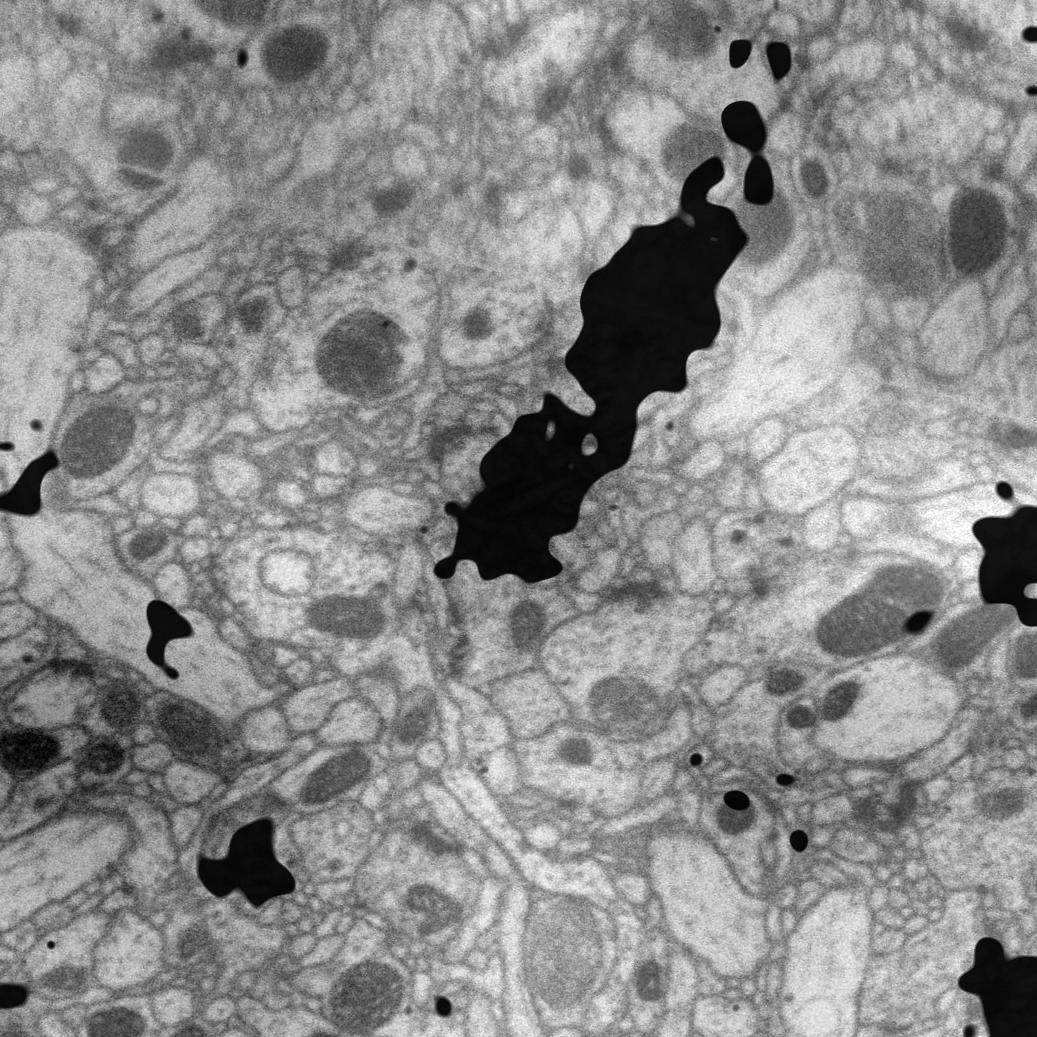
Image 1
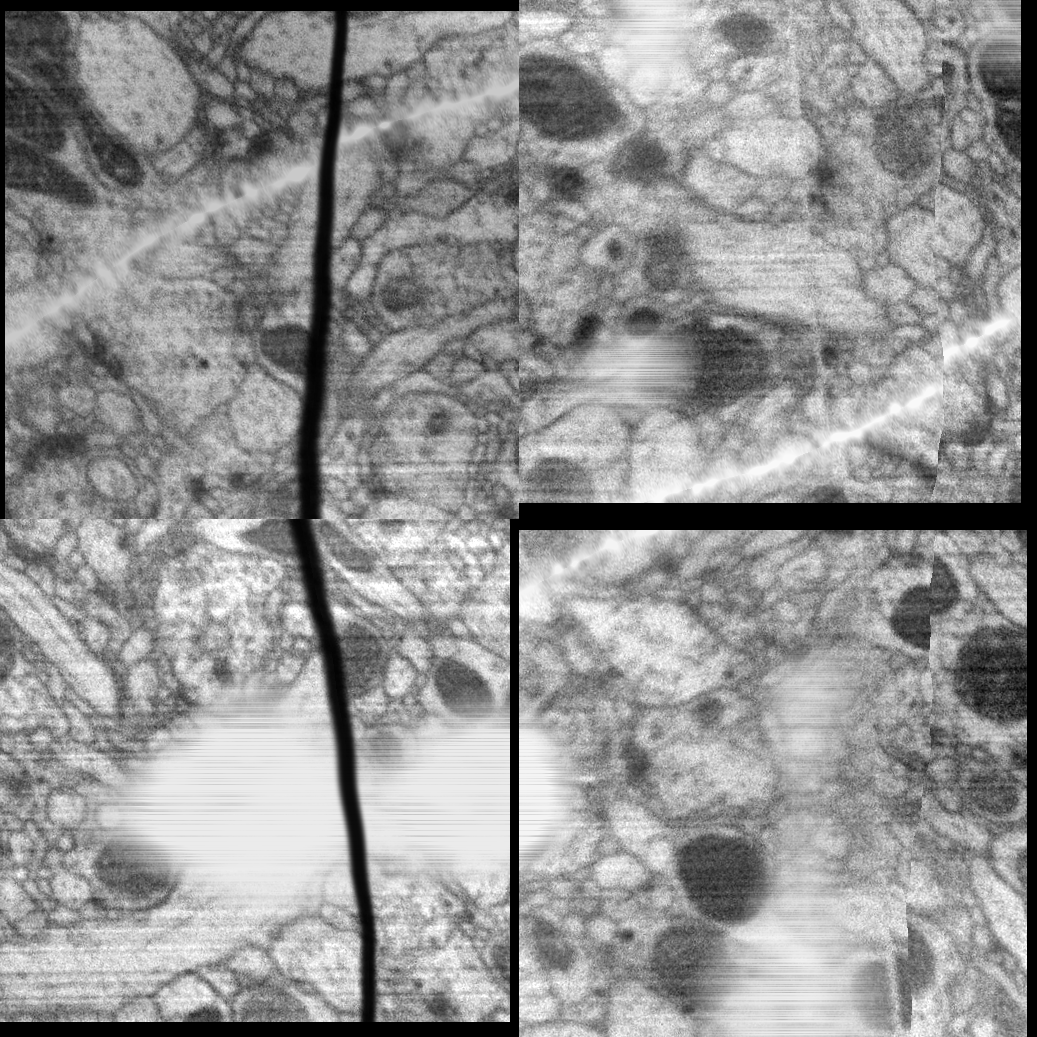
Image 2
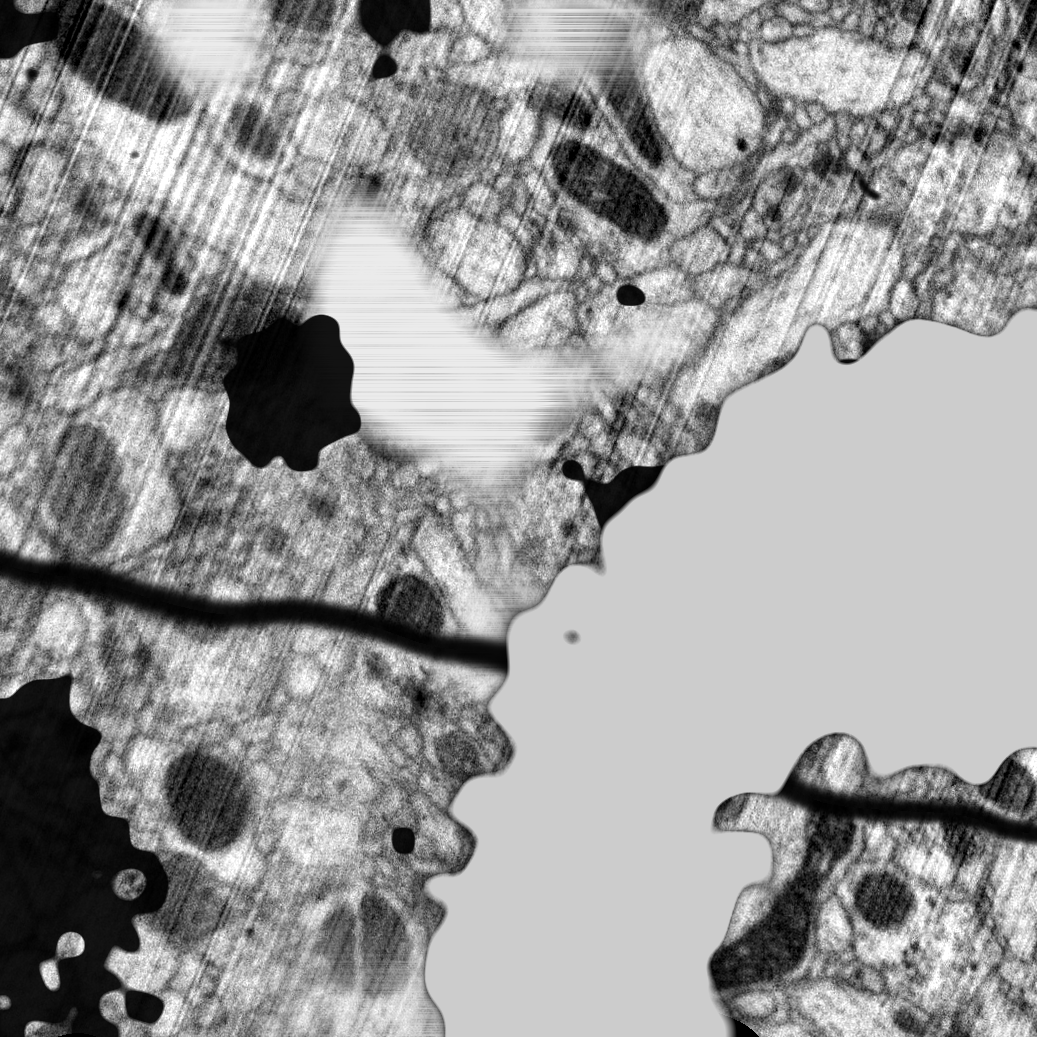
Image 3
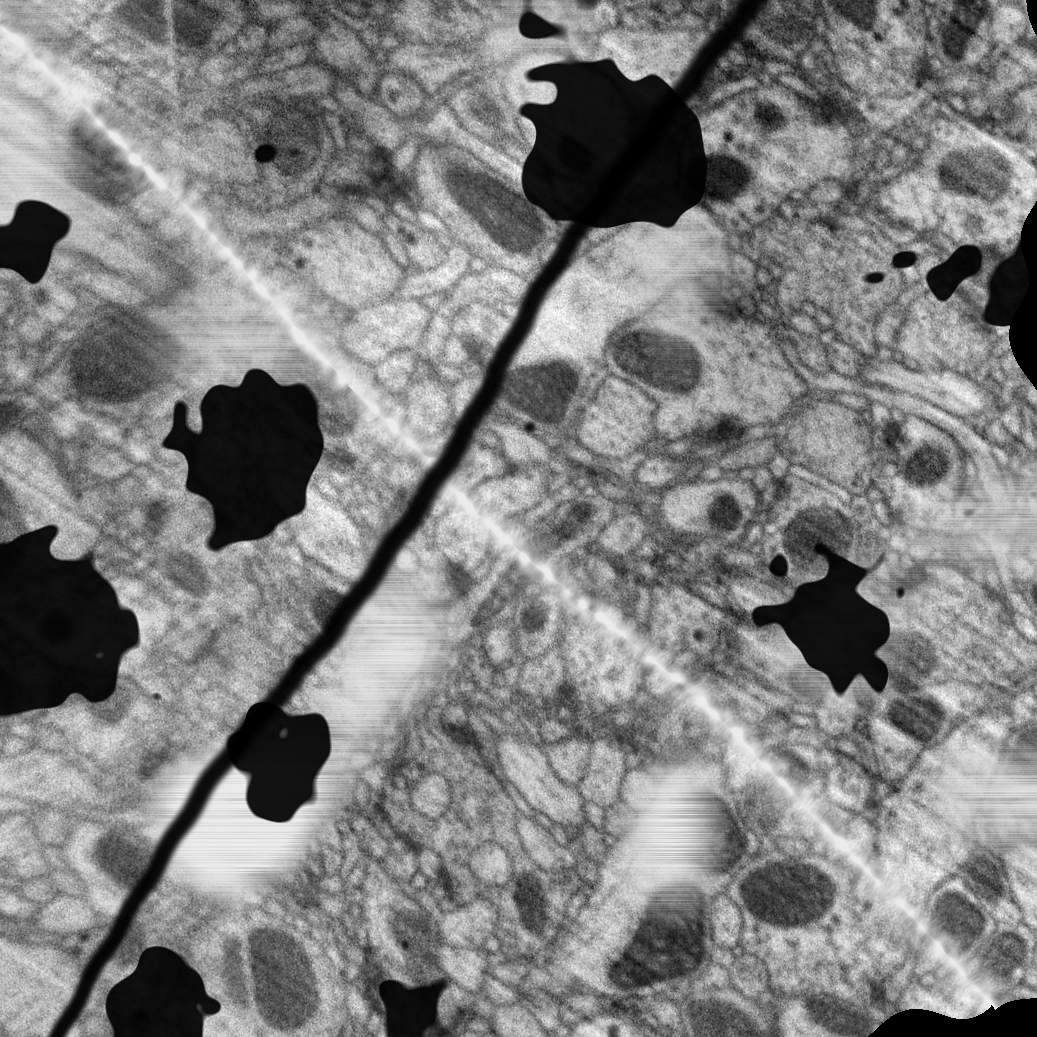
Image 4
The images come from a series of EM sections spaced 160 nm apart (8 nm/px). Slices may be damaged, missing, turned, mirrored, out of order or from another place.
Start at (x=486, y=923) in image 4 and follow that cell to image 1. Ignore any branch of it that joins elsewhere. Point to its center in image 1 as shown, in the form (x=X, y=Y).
(x=103, y=374)

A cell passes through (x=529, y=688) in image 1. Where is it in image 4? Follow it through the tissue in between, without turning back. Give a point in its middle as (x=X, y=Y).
(x=619, y=422)

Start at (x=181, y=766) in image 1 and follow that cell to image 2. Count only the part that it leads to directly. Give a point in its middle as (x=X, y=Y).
(x=401, y=679)

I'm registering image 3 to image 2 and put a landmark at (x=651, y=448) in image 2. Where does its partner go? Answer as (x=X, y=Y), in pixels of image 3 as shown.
(x=170, y=423)

